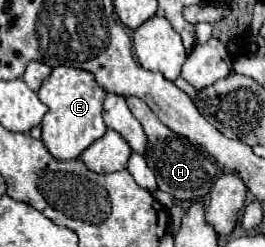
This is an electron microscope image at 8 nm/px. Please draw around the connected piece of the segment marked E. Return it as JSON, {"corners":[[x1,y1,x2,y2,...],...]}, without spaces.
{"corners":[[59,65,43,81,37,93,39,93,39,99,47,105,47,113,41,123,41,129,43,129,41,139,55,159,61,159,61,161,77,159,93,141,105,135,105,123,101,113,103,113,103,101,107,91,101,85,97,85,95,77,89,71,79,67]]}

